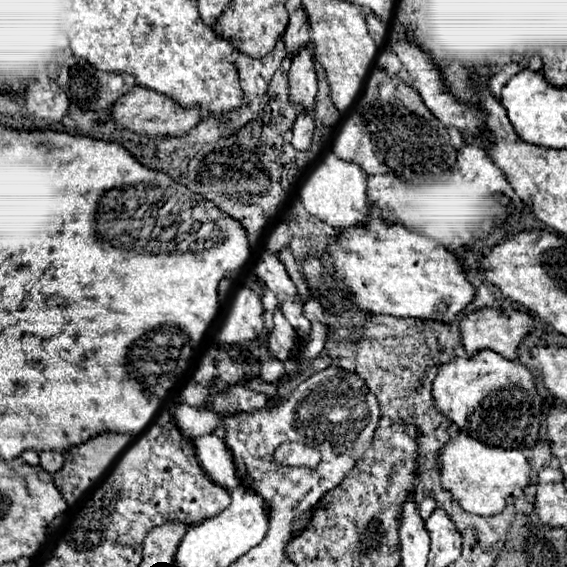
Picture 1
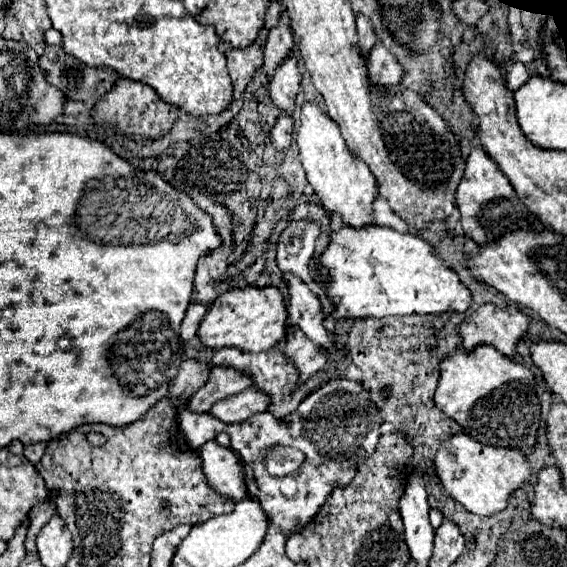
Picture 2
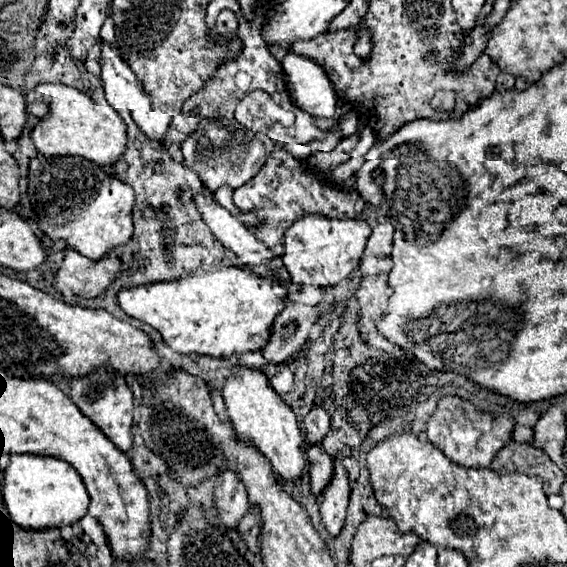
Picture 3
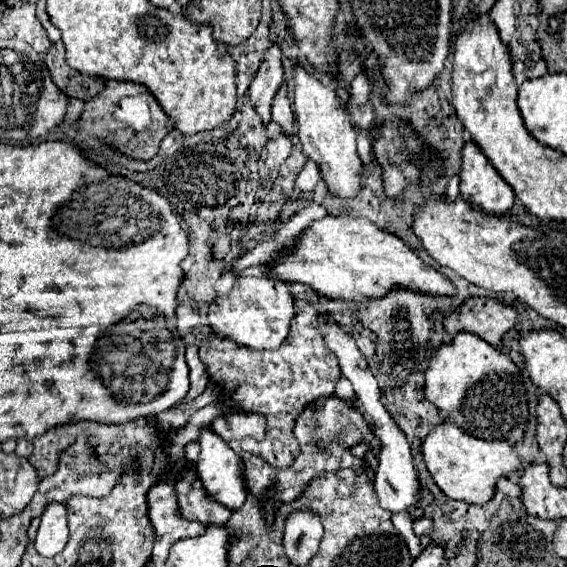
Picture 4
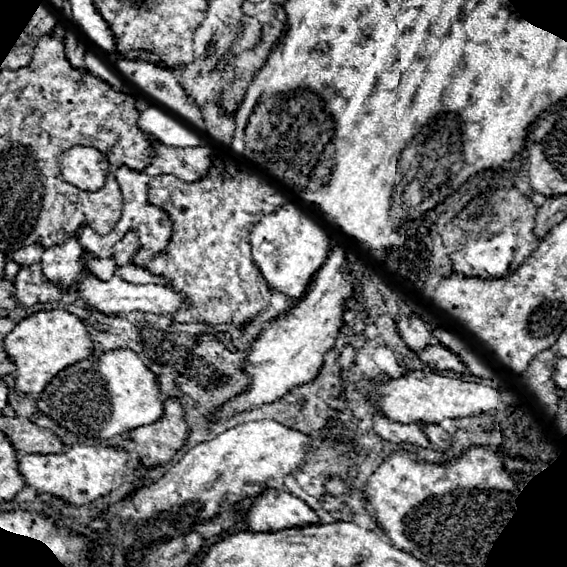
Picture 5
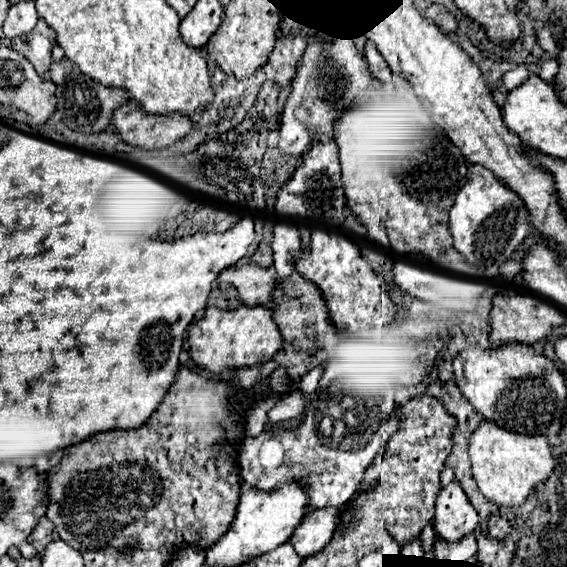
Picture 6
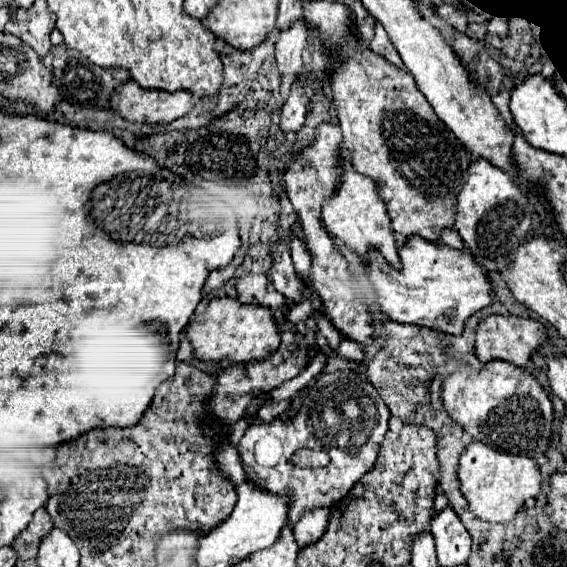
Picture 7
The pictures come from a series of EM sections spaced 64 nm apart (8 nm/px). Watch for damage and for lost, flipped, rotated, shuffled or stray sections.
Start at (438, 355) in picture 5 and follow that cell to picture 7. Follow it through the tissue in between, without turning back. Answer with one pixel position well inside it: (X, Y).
(290, 43)

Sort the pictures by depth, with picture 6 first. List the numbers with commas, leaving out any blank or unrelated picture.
6, 7, 1, 2, 3, 4, 5

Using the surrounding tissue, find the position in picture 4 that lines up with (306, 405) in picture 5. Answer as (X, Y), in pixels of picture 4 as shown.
(379, 209)

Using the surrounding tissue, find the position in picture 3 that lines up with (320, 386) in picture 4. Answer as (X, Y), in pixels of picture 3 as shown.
(244, 189)

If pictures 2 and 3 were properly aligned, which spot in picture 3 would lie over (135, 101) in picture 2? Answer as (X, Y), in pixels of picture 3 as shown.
(465, 447)

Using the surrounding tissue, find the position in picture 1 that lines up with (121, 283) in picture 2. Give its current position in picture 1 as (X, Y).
(134, 291)

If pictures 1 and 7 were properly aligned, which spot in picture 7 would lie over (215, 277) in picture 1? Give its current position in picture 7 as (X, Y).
(196, 266)

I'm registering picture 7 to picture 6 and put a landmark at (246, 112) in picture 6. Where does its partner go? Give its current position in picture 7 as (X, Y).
(253, 83)

